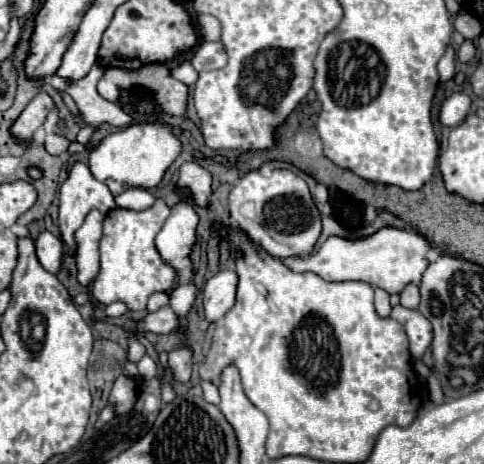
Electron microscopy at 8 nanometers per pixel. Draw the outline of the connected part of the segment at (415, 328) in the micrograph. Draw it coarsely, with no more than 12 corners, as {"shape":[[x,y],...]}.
{"shape":[[393,308],[391,318],[409,336],[415,372],[427,380],[423,354],[433,340],[431,322],[419,310]]}

